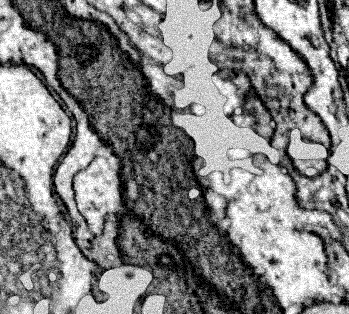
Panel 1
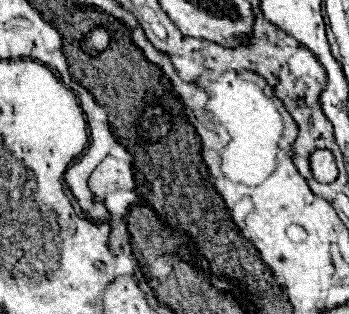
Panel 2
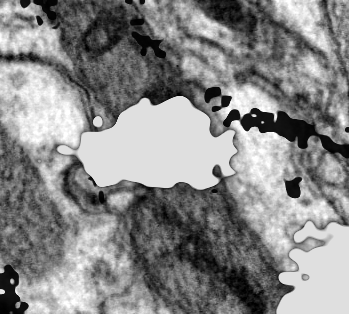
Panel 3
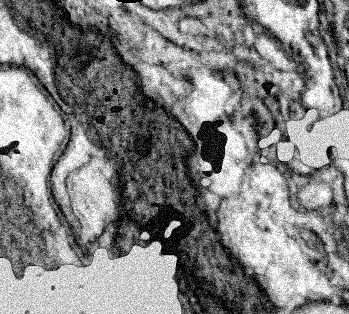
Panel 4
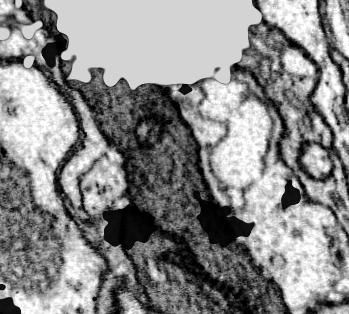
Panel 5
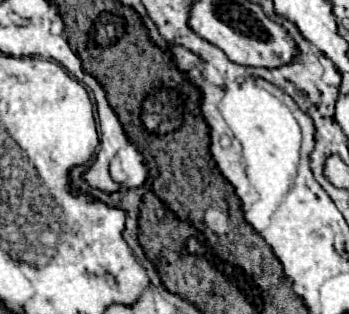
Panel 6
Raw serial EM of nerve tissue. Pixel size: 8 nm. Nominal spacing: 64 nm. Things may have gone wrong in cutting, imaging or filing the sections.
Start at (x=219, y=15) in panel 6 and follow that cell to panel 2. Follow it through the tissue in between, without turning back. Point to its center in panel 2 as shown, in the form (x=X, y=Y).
(x=197, y=1)

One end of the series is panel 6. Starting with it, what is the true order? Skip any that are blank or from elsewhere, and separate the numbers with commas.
6, 3, 2, 5, 1, 4

